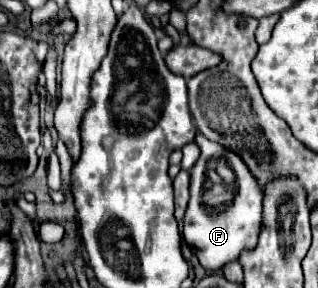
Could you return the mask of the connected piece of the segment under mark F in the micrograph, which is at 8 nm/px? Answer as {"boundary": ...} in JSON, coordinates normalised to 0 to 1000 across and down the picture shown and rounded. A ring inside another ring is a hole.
{"boundary":[[[616,472],[610,493],[629,514],[629,549],[610,569],[610,583],[597,590],[597,701],[585,722],[572,813],[579,813],[579,833],[616,868],[629,917],[654,944],[686,944],[686,938],[698,938],[698,924],[711,910],[748,903],[748,889],[767,861],[792,861],[805,847],[818,764],[824,764],[824,660],[811,646],[811,625],[799,618],[799,604],[786,597],[786,583],[767,569],[767,556],[748,535],[736,535],[730,521],[711,521],[711,507],[698,507],[692,493],[660,493],[642,472]],[[686,569],[704,569],[730,590],[742,667],[736,667],[730,708],[711,729],[698,729],[686,743],[654,743],[635,708],[642,639],[648,639],[648,625],[660,625],[654,590]]]}

